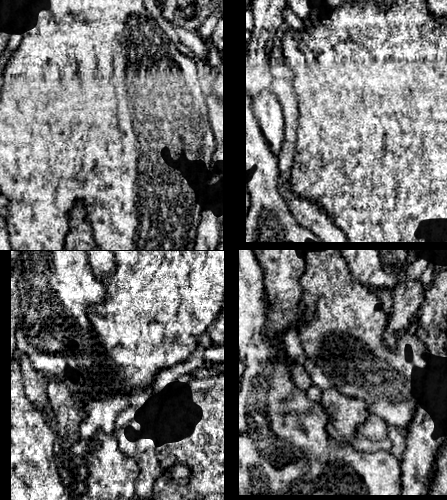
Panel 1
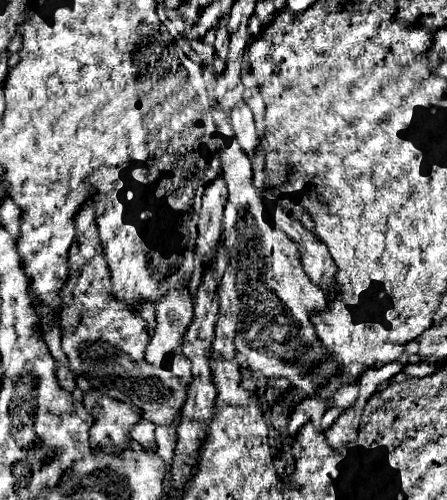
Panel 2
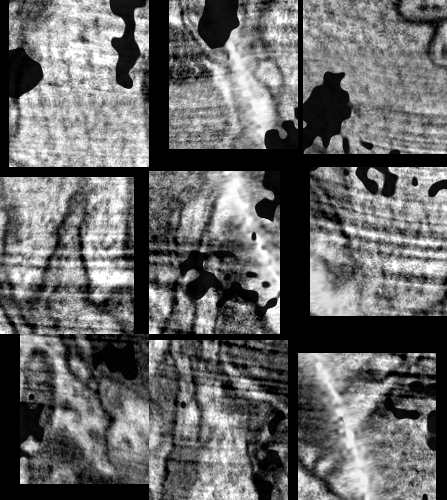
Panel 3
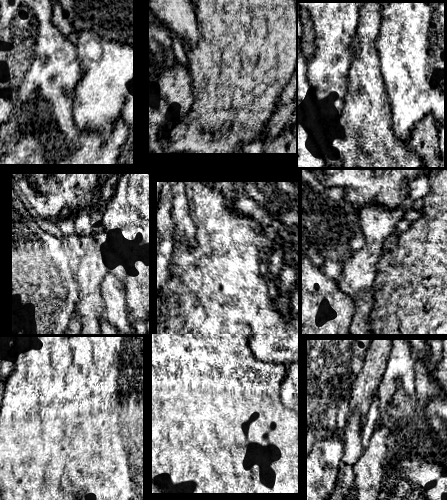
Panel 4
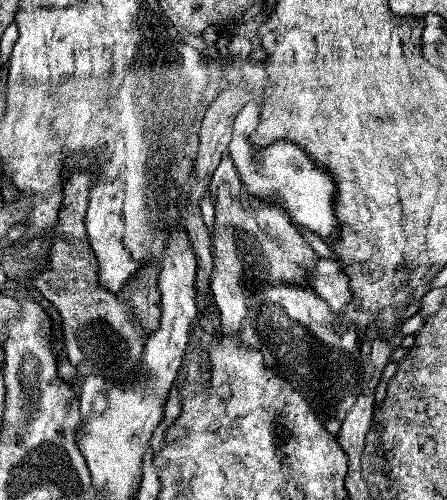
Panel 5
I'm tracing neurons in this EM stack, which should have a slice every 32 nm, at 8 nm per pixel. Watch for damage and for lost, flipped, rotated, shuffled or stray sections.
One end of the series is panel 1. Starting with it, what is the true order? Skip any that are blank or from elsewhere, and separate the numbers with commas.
1, 2, 3, 4, 5

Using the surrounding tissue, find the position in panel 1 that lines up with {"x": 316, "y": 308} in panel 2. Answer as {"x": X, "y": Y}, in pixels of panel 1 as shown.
{"x": 98, "y": 306}

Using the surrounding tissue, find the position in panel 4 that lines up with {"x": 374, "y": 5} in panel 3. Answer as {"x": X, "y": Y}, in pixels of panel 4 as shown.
{"x": 227, "y": 340}

